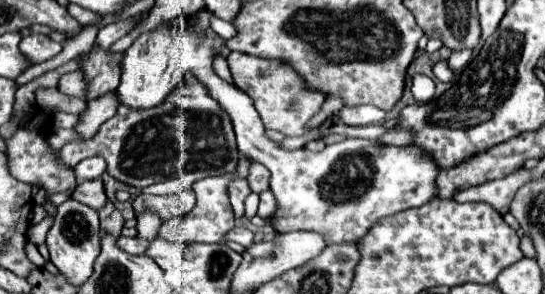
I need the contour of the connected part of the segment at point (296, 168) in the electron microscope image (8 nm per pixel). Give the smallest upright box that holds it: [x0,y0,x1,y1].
[186,43,440,243]

